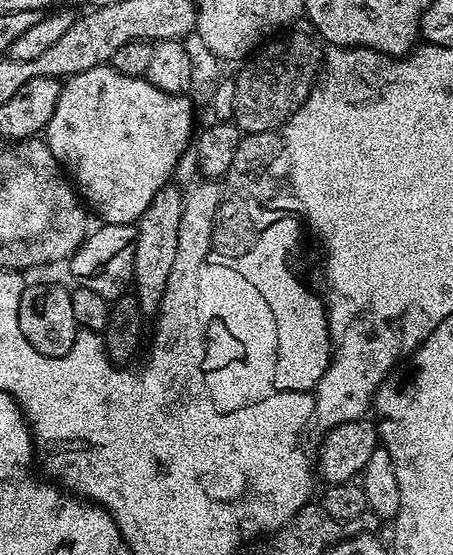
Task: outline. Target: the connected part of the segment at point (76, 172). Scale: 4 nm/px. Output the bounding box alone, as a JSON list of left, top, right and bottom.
[45,65,196,225]

